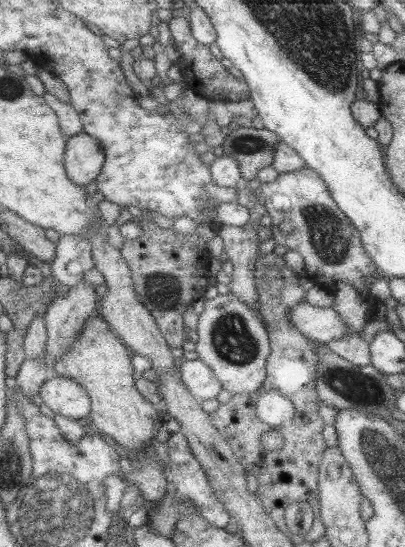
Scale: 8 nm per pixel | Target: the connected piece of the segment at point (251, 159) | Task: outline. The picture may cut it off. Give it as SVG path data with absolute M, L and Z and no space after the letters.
M238 127L225 129L225 137L220 145L223 155L236 161L241 178L250 181L258 170L271 166L274 147L279 137L264 127Z

